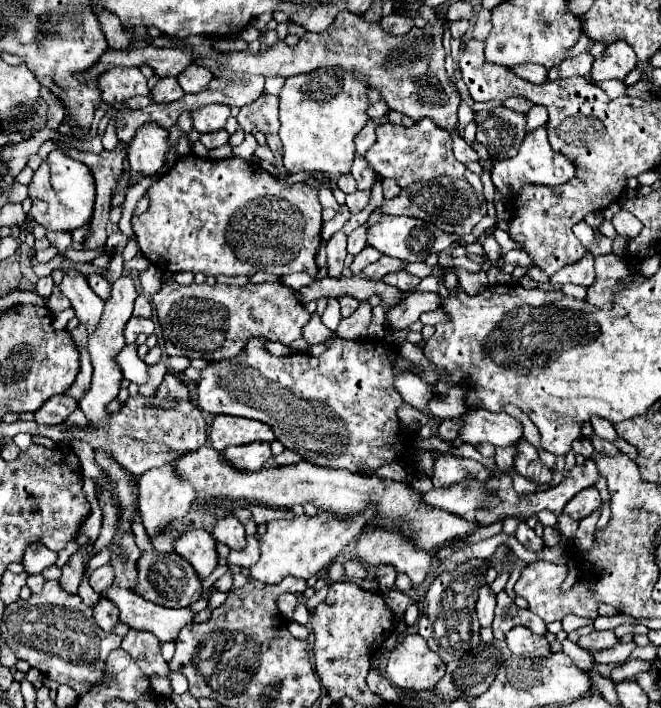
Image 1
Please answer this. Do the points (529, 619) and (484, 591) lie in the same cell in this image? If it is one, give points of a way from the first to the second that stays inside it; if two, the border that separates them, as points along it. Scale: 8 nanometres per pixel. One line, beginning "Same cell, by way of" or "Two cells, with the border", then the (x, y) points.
Two cells, with the border (492, 627), (496, 608), (496, 595)

